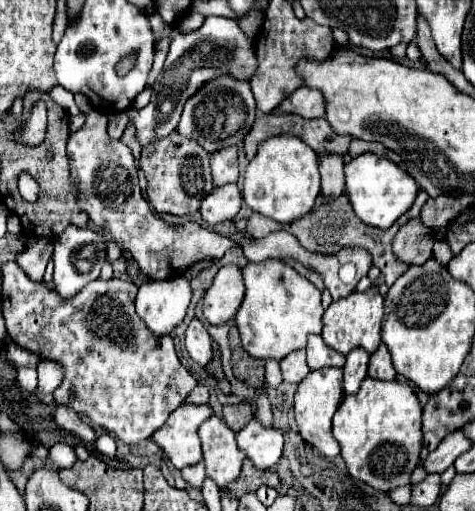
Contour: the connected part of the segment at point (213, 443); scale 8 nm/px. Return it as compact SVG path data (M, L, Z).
M210 416L198 430L202 440L206 474L218 484L220 490L228 490L228 486L240 476L244 454L236 446L236 432L226 426L226 422L218 416Z

